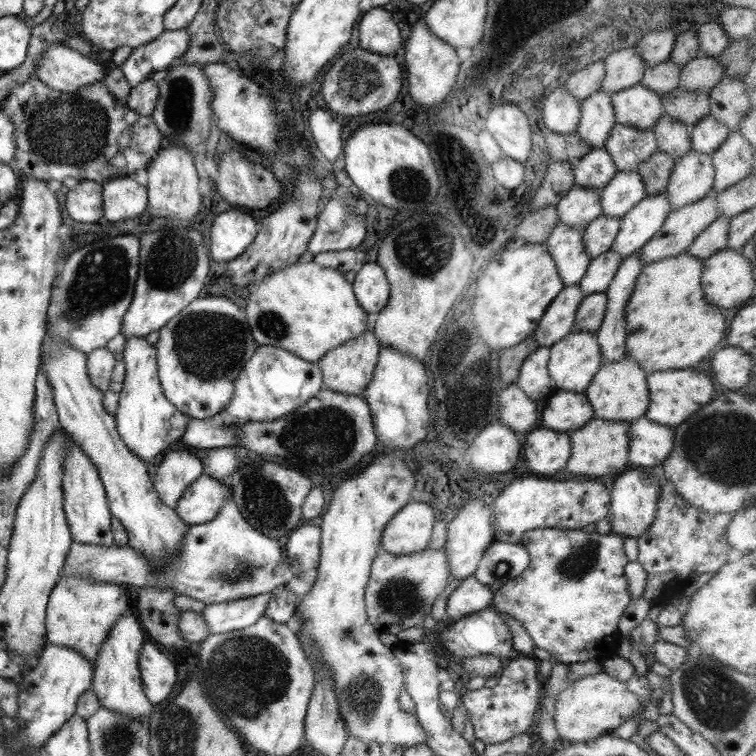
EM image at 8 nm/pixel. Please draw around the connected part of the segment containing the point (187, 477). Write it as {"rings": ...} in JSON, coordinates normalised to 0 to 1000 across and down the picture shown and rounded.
{"rings":[[[247,597],[220,599],[202,630],[202,646],[214,667],[231,672],[242,649],[269,624],[266,610]]]}

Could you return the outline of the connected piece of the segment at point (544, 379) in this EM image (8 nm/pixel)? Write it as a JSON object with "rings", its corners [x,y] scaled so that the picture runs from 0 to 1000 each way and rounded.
{"rings":[[[712,459],[692,476],[679,505],[704,530],[717,525],[722,528],[733,519],[724,489],[726,468],[726,459]]]}

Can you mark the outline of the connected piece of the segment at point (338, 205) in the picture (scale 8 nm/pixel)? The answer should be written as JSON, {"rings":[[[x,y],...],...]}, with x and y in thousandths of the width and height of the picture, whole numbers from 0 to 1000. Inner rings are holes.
{"rings":[[[446,245],[418,286],[418,302],[406,323],[411,336],[446,331],[472,331],[484,308],[481,286],[471,286],[462,272],[474,262]]]}

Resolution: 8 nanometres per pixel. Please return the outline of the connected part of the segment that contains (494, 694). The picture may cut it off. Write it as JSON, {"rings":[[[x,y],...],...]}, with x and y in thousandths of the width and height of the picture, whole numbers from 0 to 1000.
{"rings":[[[684,868],[665,877],[652,909],[638,909],[612,917],[608,931],[620,947],[627,976],[643,987],[661,984],[679,974],[694,970],[710,952],[710,929],[718,909],[712,893],[712,876],[706,869]]]}

